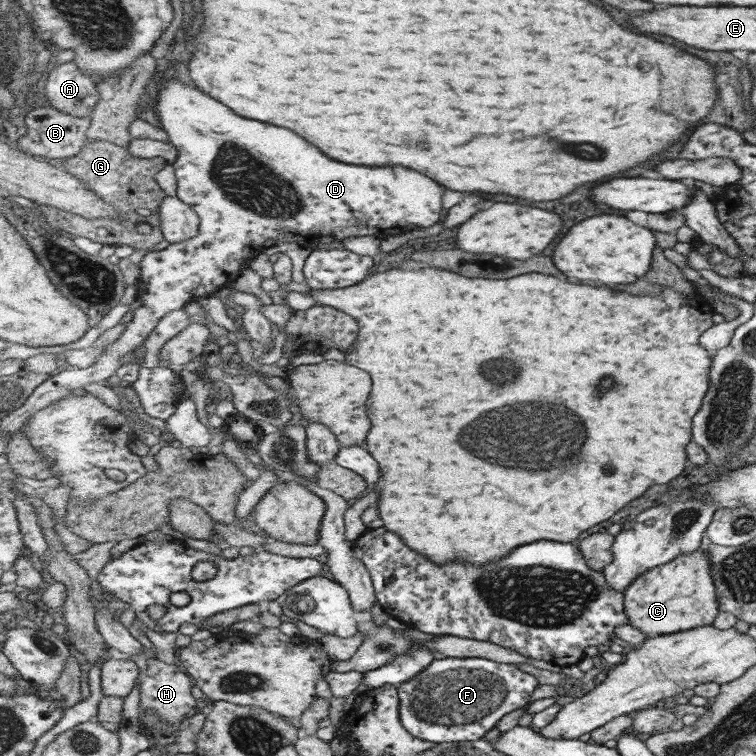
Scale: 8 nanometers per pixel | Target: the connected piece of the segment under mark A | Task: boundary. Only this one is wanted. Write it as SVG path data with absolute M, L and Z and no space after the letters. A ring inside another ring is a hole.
M73 60L49 67L48 72L49 77L45 84L45 98L50 106L69 114L69 116L77 116L77 118L92 117L99 100L101 100L101 93L97 89L95 80L91 76L85 75Z

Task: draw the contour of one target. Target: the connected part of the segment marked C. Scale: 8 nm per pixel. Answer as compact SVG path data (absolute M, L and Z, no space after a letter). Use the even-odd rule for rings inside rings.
M706 549L683 553L673 562L656 566L646 574L639 575L627 589L626 606L631 622L628 627L643 631L645 635L659 637L711 625L718 607L718 594L709 554Z

